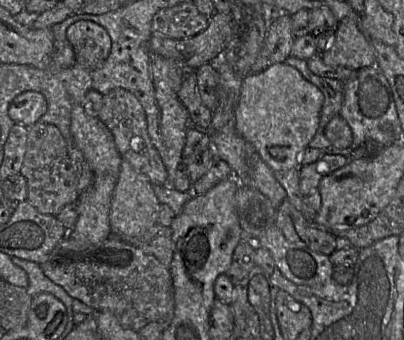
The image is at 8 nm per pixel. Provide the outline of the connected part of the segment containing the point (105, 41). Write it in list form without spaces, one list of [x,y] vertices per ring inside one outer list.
[[[81,20],[71,25],[67,31],[76,58],[76,64],[83,68],[95,68],[110,55],[112,40],[101,25]]]

